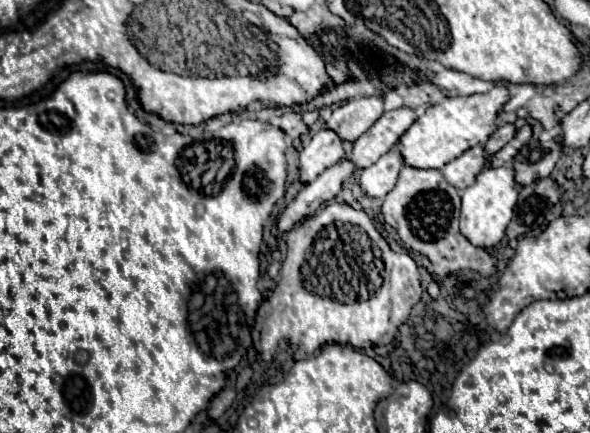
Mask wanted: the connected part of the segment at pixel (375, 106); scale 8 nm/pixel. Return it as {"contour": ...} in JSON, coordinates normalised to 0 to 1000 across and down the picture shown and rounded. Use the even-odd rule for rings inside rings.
{"contour":[[[607,224],[569,247],[553,279],[553,298],[563,298],[580,326],[603,326],[624,293],[631,293],[651,256],[644,224]]]}

